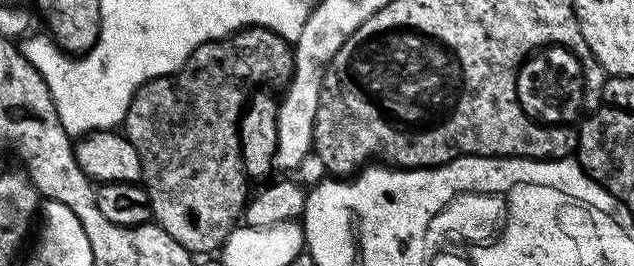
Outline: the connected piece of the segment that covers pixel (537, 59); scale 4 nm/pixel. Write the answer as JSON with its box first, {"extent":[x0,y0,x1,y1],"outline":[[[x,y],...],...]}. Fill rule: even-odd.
{"extent":[516,46,586,126],"outline":[[[555,46],[529,56],[516,72],[516,97],[522,110],[536,123],[545,126],[571,125],[571,120],[575,121],[581,115],[580,107],[586,99],[584,75],[578,58],[570,50]]]}

